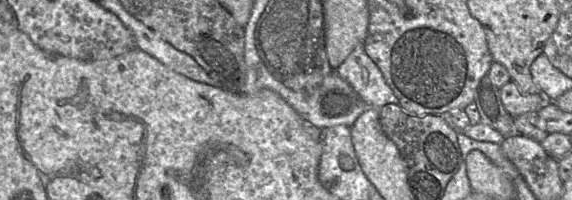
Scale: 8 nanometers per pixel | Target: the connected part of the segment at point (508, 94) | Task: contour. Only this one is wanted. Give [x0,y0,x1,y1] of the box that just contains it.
[499,80,548,117]

